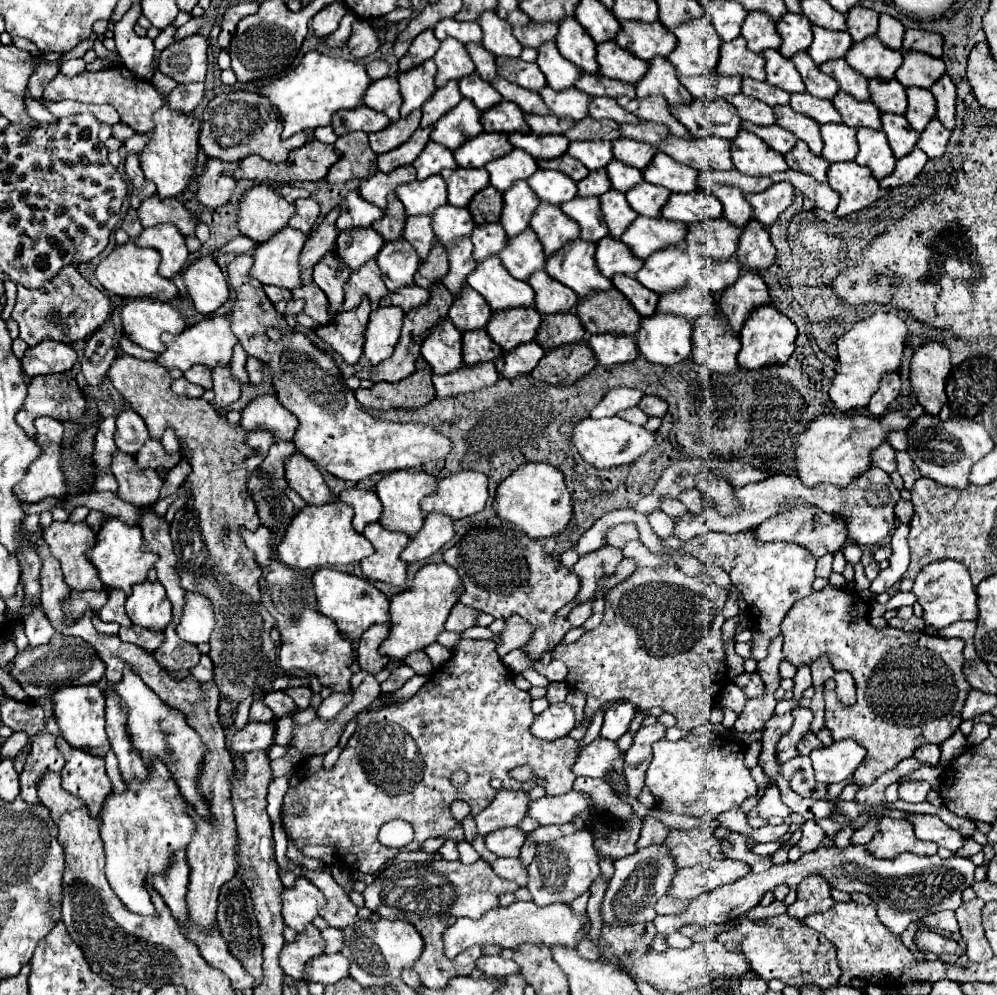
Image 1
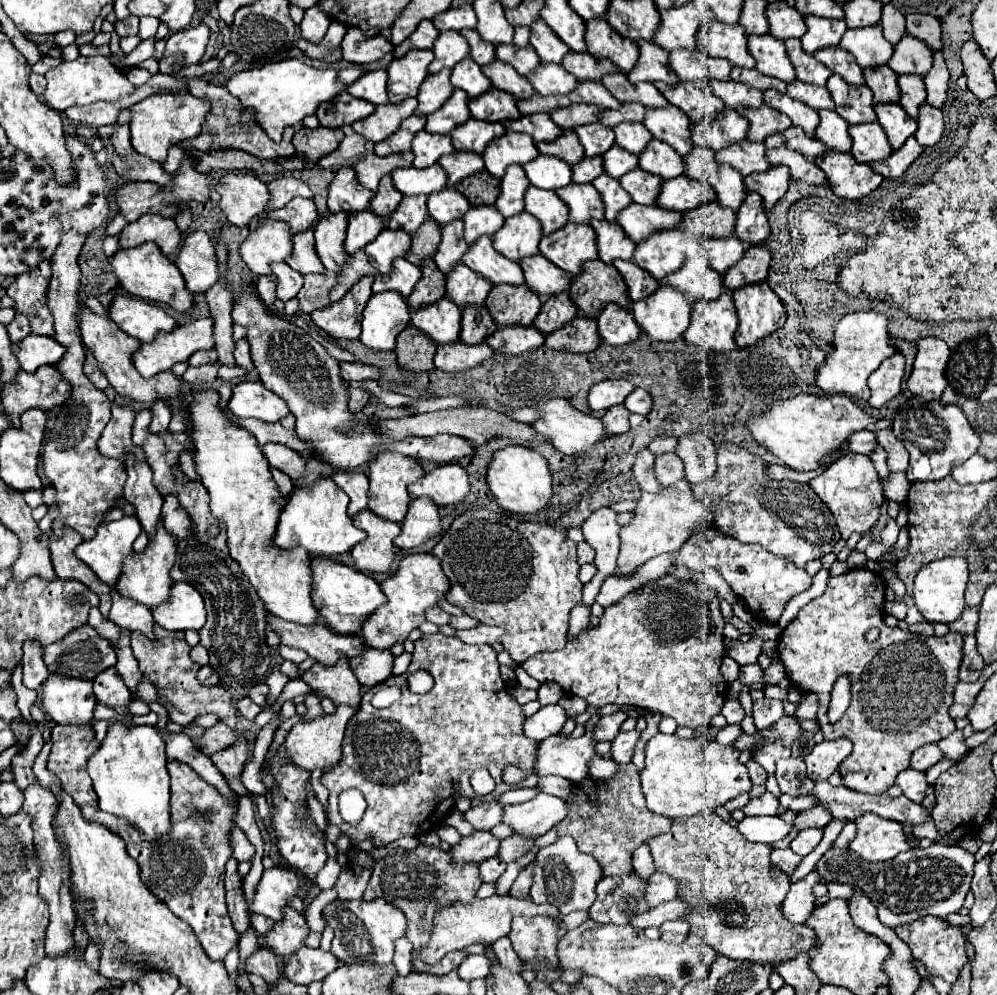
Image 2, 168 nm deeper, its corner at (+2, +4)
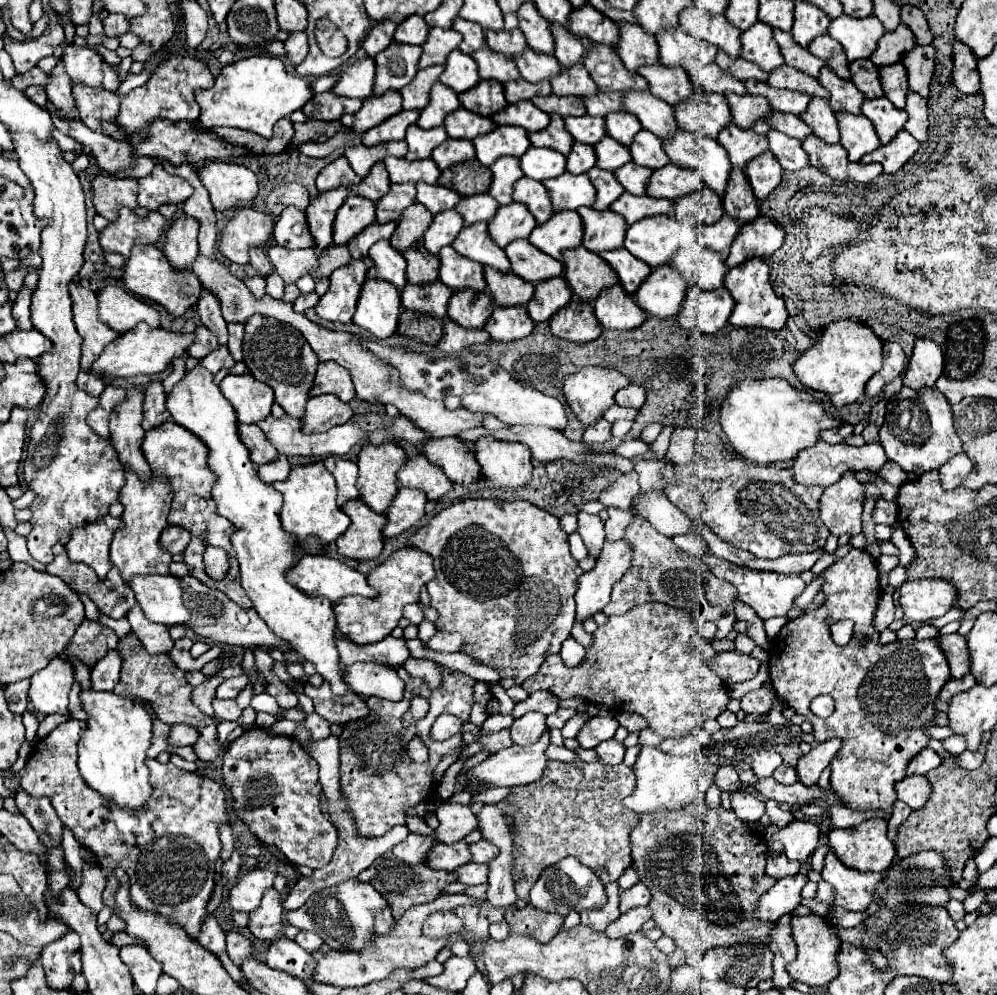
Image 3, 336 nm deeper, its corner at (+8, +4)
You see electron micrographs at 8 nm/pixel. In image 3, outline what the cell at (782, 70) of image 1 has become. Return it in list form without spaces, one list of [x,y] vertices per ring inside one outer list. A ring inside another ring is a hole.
[[[756,22],[752,28],[744,30],[740,42],[742,58],[756,62],[762,70],[772,72],[774,68],[784,64],[780,48],[772,36],[772,28],[768,28],[764,22]]]

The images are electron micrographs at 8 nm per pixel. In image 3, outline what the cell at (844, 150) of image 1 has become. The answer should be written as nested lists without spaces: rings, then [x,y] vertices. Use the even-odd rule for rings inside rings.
[[[812,98],[806,112],[800,114],[800,118],[812,128],[812,132],[822,138],[828,144],[836,144],[838,138],[838,122],[834,118],[834,112],[828,104],[828,100]]]

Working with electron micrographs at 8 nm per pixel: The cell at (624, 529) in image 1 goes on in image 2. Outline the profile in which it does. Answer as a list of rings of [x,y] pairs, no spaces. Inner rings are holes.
[[[600,508],[592,512],[592,516],[582,524],[582,532],[586,542],[596,550],[596,576],[584,586],[582,602],[592,606],[594,598],[602,586],[602,582],[614,574],[616,560],[620,549],[620,530],[622,526],[616,522],[616,512],[612,508]]]

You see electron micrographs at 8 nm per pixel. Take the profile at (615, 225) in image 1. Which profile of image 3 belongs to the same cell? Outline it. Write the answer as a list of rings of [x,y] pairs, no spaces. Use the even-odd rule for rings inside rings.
[[[590,168],[588,176],[590,176],[590,182],[596,188],[596,202],[592,206],[596,210],[606,210],[620,196],[620,192],[624,192],[624,188],[614,178],[614,174],[608,172],[608,170]]]

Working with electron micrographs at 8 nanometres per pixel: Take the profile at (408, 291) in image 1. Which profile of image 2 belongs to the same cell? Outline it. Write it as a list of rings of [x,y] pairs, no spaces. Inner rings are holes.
[[[394,260],[390,276],[382,276],[382,278],[386,278],[384,280],[386,290],[394,290],[400,296],[408,298],[420,280],[420,268],[410,264],[408,260]]]

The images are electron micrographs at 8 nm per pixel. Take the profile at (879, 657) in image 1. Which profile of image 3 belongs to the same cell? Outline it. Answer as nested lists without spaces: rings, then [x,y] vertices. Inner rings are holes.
[[[852,548],[844,558],[836,560],[826,572],[824,578],[824,594],[826,602],[812,612],[802,614],[796,620],[790,620],[774,640],[770,648],[770,680],[776,690],[778,700],[784,706],[794,708],[798,714],[806,716],[808,722],[814,726],[816,740],[840,738],[842,748],[830,762],[832,778],[830,788],[844,800],[844,806],[850,810],[884,810],[892,814],[892,804],[896,802],[894,784],[906,776],[908,762],[928,744],[928,736],[924,734],[924,726],[930,724],[930,718],[936,714],[934,700],[942,686],[950,678],[948,662],[938,646],[936,640],[894,640],[892,644],[882,646],[878,640],[878,632],[872,626],[876,600],[880,596],[880,582],[878,582],[878,562],[864,550]],[[850,618],[854,620],[854,636],[846,646],[836,646],[832,642],[830,624]],[[868,636],[866,644],[860,640]],[[828,694],[836,700],[836,710],[832,716],[818,718],[810,712],[810,702],[820,696]]]

